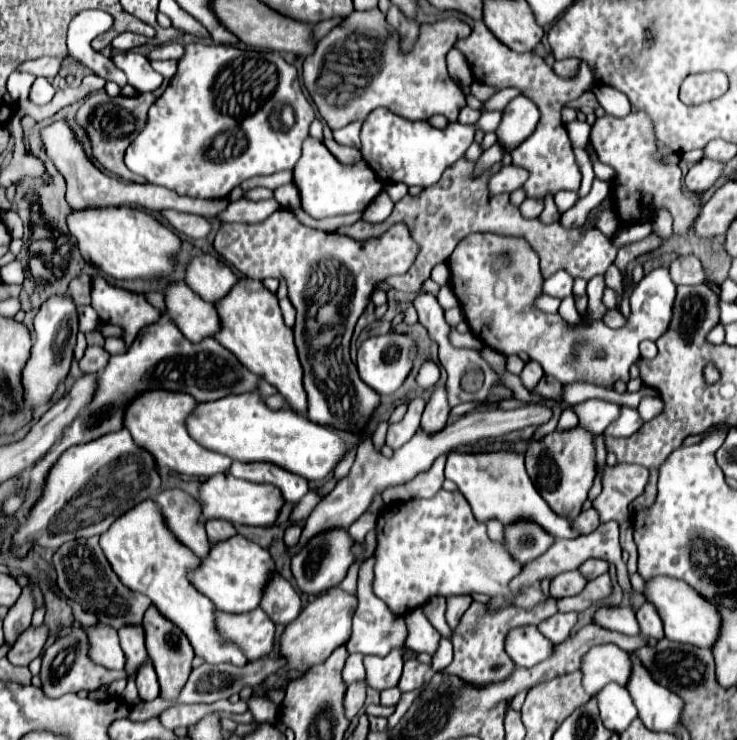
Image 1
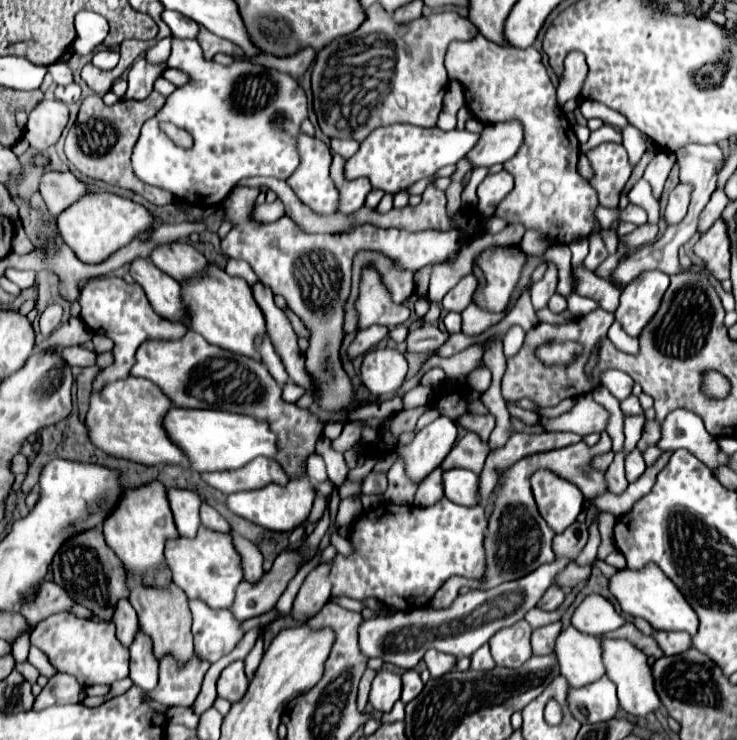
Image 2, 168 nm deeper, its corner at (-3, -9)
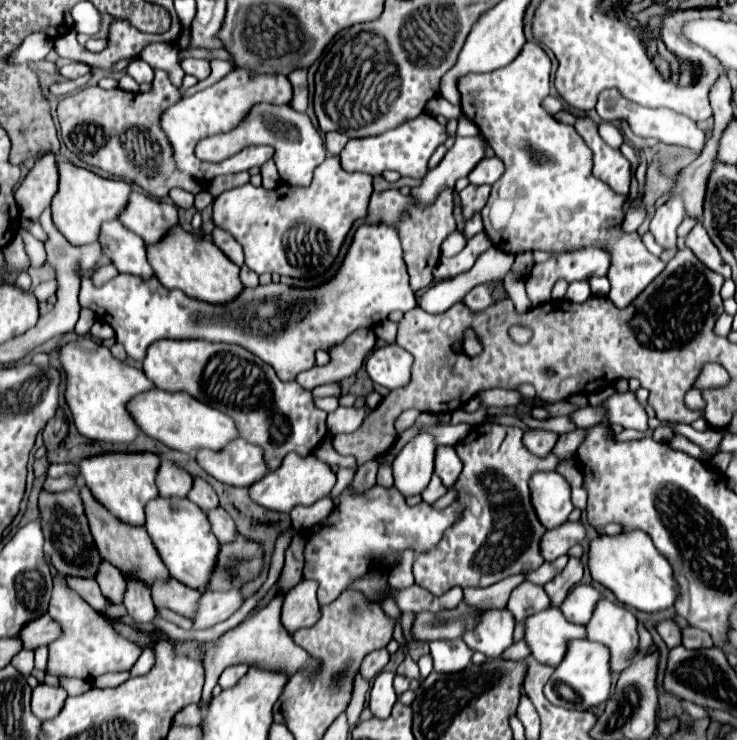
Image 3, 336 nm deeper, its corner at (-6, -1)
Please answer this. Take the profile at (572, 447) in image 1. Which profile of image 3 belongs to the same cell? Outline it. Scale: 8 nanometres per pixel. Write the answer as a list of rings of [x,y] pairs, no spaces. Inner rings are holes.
[[[534,472],[528,486],[530,486],[530,498],[534,504],[536,516],[544,528],[550,530],[550,528],[556,528],[568,520],[568,514],[574,510],[574,506],[570,500],[570,486],[564,480],[564,476],[560,476],[558,472]]]

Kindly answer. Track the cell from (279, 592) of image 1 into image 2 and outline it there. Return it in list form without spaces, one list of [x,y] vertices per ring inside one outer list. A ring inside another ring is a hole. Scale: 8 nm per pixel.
[[[231,532],[233,536],[233,542],[235,542],[235,548],[241,556],[241,562],[243,562],[243,572],[245,572],[245,580],[247,582],[257,582],[263,578],[263,556],[259,552],[259,548],[255,544],[251,544],[249,540],[241,538],[239,534]]]

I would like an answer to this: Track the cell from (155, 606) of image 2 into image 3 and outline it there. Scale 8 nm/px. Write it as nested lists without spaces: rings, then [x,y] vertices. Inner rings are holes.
[[[84,484],[78,486],[78,492],[86,508],[86,518],[90,520],[90,532],[94,536],[94,544],[98,544],[98,552],[104,560],[110,560],[122,574],[134,574],[142,578],[146,584],[170,576],[144,528],[134,528],[132,524],[122,524],[122,520],[114,520],[114,516],[110,516],[110,512],[106,512],[106,508],[102,508],[102,504],[94,500],[94,496],[90,496],[90,490]]]

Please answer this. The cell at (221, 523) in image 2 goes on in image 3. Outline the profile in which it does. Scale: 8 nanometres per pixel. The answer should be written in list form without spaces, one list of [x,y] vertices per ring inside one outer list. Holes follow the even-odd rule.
[[[200,476],[194,478],[194,486],[192,490],[188,492],[188,500],[192,500],[194,504],[198,504],[202,510],[210,510],[210,508],[216,508],[218,506],[218,496],[216,492],[212,490],[212,486],[202,480]]]

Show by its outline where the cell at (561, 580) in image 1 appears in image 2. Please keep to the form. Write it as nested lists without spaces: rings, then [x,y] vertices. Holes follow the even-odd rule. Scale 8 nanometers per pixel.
[[[551,586],[549,590],[547,590],[547,594],[543,594],[543,598],[539,600],[539,608],[543,608],[543,610],[557,610],[561,604],[565,602],[565,592],[559,588],[559,586]]]

